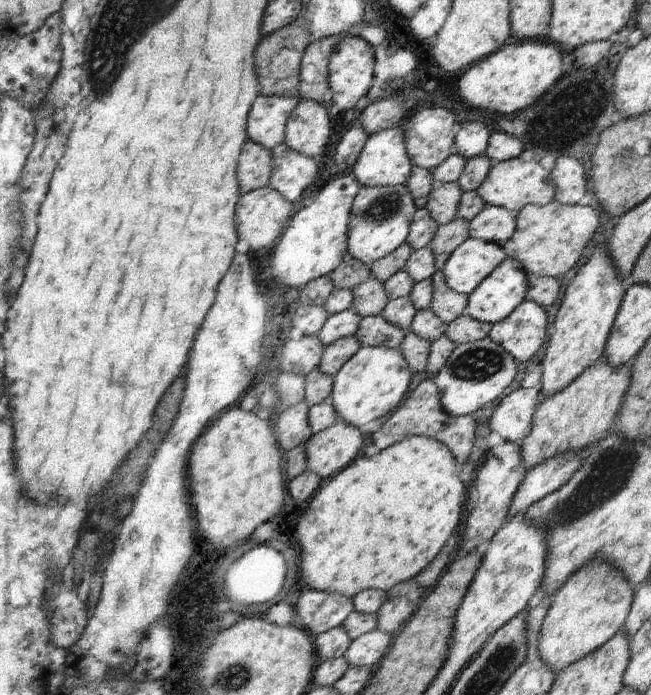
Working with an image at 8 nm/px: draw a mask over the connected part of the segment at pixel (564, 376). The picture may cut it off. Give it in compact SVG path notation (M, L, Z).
M604 242L597 245L589 261L581 266L566 288L555 323L548 336L548 348L542 360L542 394L546 398L564 390L586 368L598 363L604 352L611 326L623 300L625 290L617 276Z

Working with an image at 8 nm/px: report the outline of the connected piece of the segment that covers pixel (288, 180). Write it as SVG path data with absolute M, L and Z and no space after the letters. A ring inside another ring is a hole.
M284 143L271 149L271 155L273 165L268 187L288 202L300 200L304 190L312 187L318 176L317 160L288 148Z

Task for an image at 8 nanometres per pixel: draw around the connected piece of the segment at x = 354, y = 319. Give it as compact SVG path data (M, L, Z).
M352 308L335 315L329 315L316 336L322 341L324 346L328 346L344 337L354 337L356 332L358 332L358 325L361 320L362 316L355 313Z

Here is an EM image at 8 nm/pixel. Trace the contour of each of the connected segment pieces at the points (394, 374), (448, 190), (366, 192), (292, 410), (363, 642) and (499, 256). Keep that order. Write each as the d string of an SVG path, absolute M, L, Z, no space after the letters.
M361 346L333 377L329 400L338 416L338 422L348 423L361 430L398 408L406 396L413 372L398 349Z
M458 182L434 185L425 208L438 226L448 224L457 217L462 193Z
M406 185L393 187L360 187L354 197L351 215L347 224L347 251L350 256L369 266L388 256L406 243L417 206Z
M302 401L279 411L274 431L282 450L289 451L300 447L312 436L308 422L309 408L305 401Z
M374 629L353 640L343 654L350 667L375 668L379 660L385 656L391 645L393 636Z
M468 237L446 260L441 270L454 292L469 295L503 260L508 258L501 244Z

